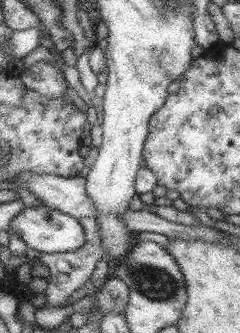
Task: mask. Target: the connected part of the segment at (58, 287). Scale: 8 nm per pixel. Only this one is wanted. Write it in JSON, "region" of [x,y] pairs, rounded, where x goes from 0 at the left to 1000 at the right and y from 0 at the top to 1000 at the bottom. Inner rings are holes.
{"region":[[[338,655],[325,667],[346,679],[346,733],[317,745],[308,754],[279,754],[267,760],[188,763],[167,760],[154,769],[163,787],[204,808],[204,829],[196,835],[196,862],[188,865],[183,886],[192,883],[192,919],[254,922],[254,910],[329,862],[346,862],[358,844],[371,844],[379,820],[396,805],[396,793],[442,769],[433,727],[417,712],[413,682],[404,685],[404,664],[363,661]]]}

